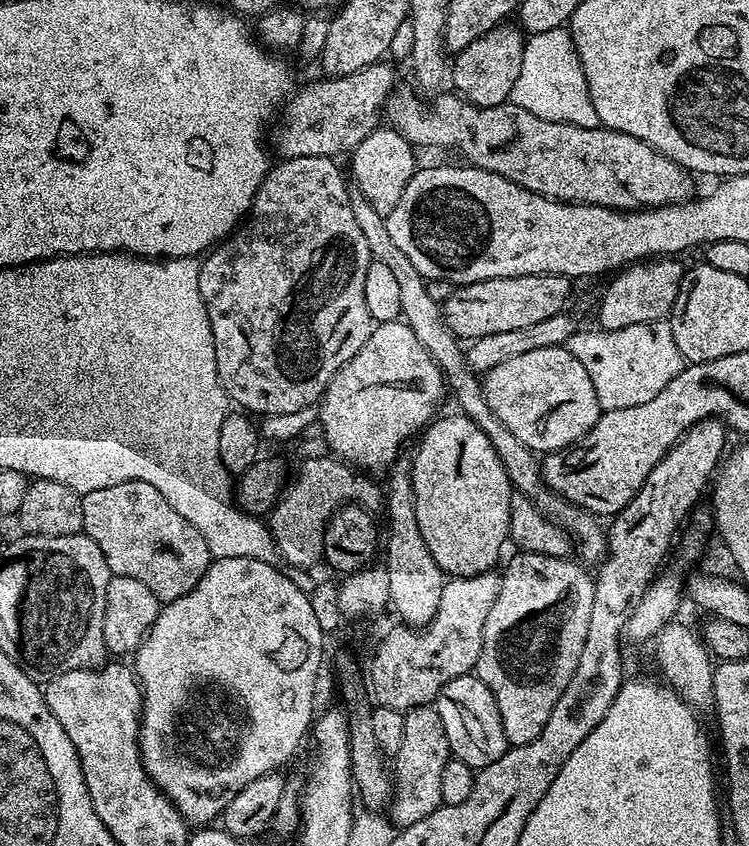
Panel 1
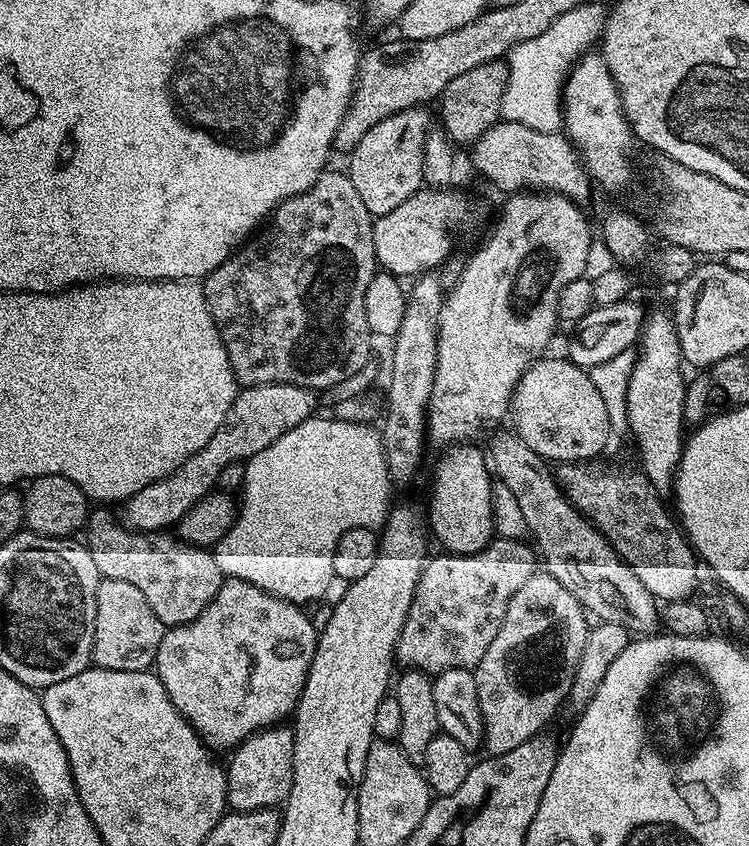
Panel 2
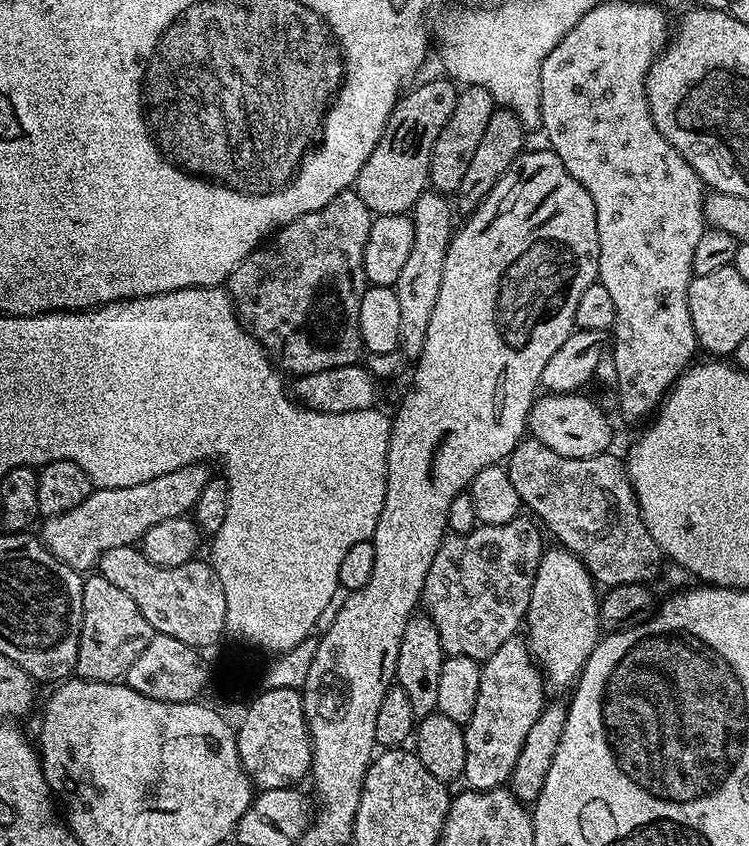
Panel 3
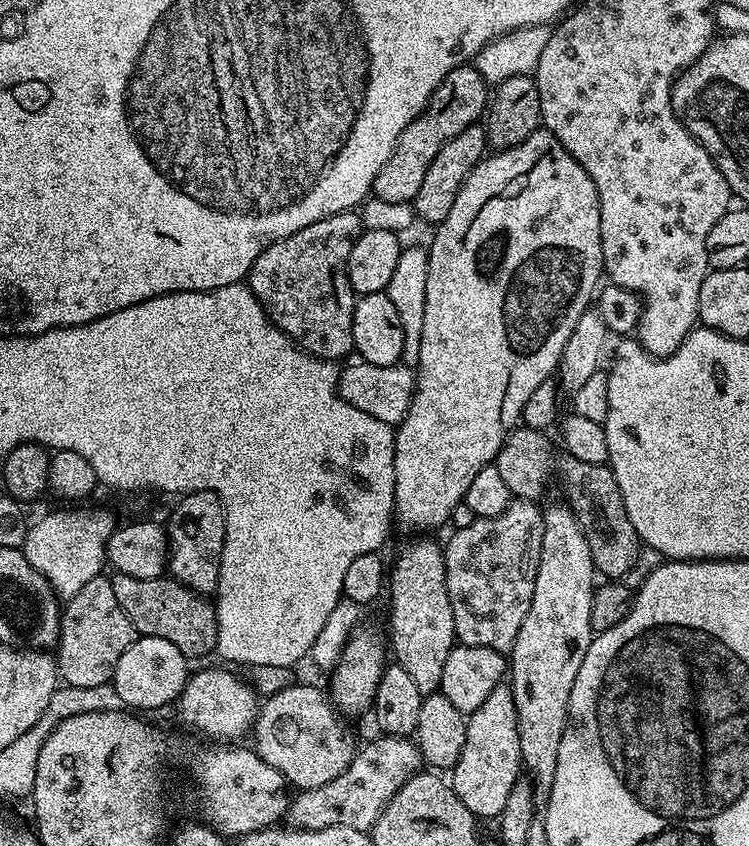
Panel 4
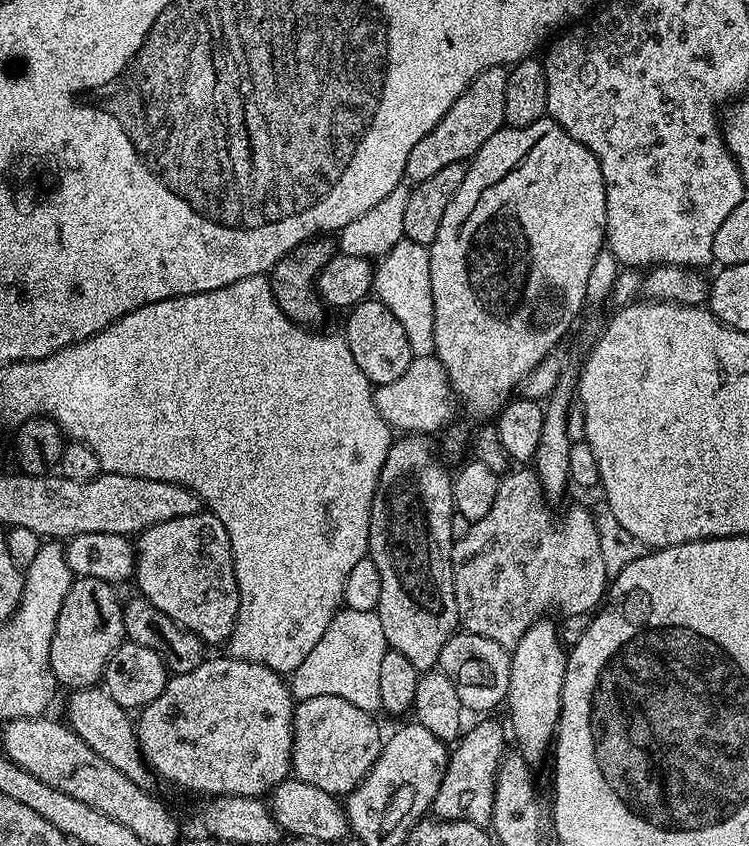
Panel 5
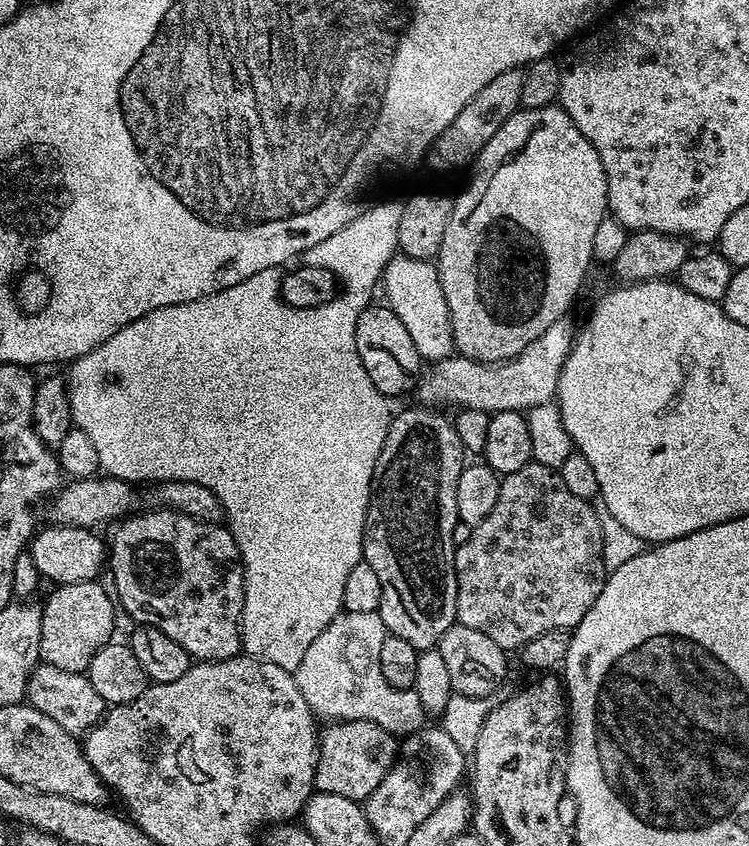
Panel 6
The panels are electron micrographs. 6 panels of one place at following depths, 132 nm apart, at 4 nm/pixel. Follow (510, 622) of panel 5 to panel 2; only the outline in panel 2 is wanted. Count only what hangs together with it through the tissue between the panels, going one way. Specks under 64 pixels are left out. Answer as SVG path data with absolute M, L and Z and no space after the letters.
M496 538L482 551L469 556L433 555L420 571L420 586L402 634L396 639L395 663L404 670L429 674L455 668L475 669L498 635L510 598L538 571L537 553L526 545L524 540Z

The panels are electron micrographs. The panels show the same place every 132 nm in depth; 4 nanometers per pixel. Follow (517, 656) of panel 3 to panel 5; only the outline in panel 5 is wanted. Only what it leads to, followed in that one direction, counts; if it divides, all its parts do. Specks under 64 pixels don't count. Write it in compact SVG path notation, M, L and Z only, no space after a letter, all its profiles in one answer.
M480 718L472 729L465 731L455 741L448 757L446 774L442 778L442 786L438 790L436 800L432 804L431 811L442 820L465 820L471 824L481 826L491 825L492 811L494 810L494 790L496 789L496 775L500 769L500 763L504 761L506 749L504 749L504 736L506 740L506 728L492 718Z

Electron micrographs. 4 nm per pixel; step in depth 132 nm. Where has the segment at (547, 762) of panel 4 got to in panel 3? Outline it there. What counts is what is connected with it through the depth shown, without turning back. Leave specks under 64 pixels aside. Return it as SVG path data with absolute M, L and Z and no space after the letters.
M549 547L540 557L540 565L534 578L534 590L530 594L530 606L526 617L526 643L540 669L545 681L556 688L564 688L579 677L586 666L590 654L602 639L600 626L600 605L598 603L597 585L591 573L584 567L584 562L564 547Z

